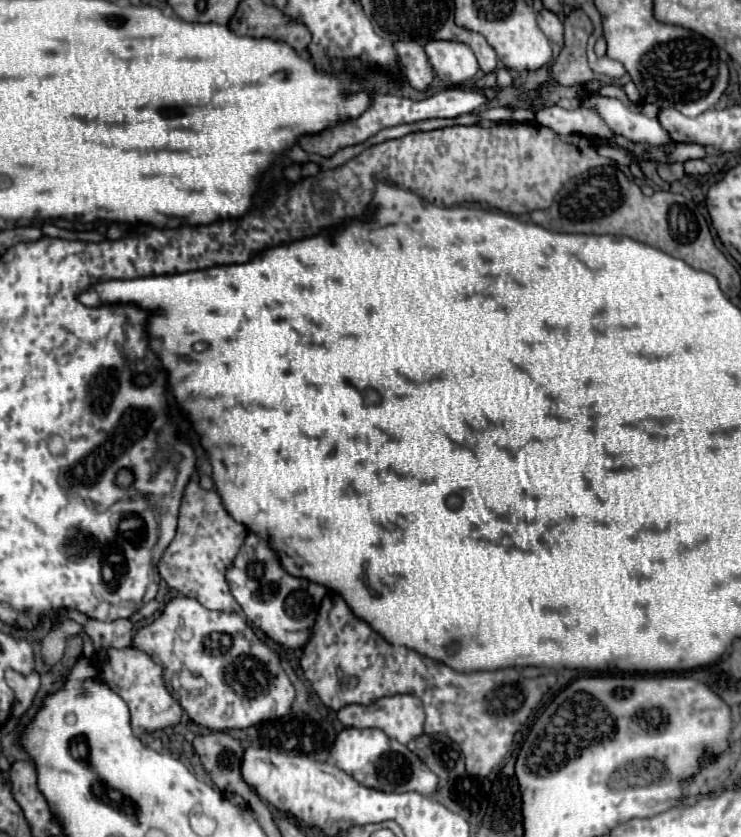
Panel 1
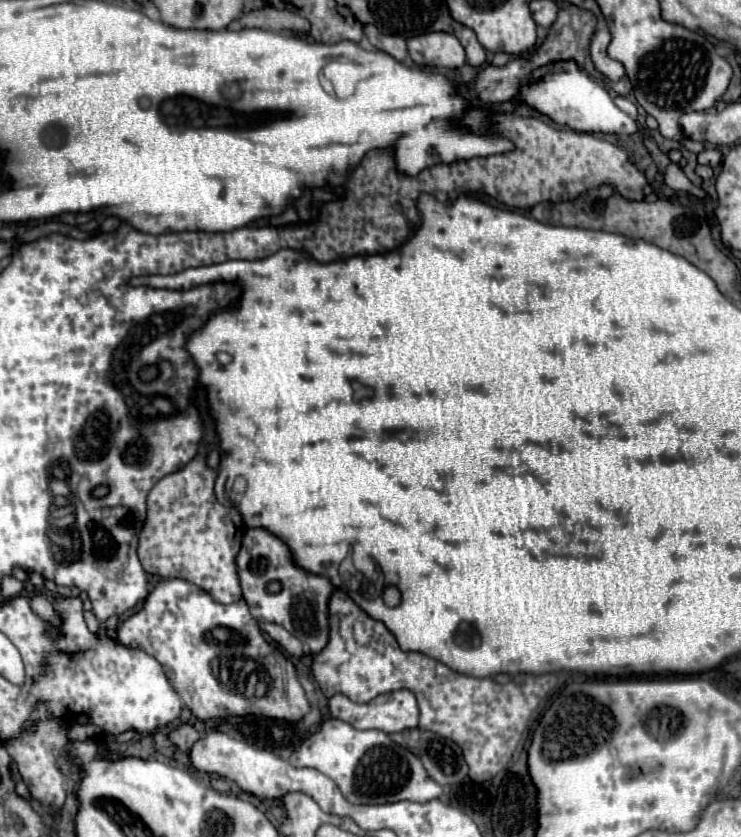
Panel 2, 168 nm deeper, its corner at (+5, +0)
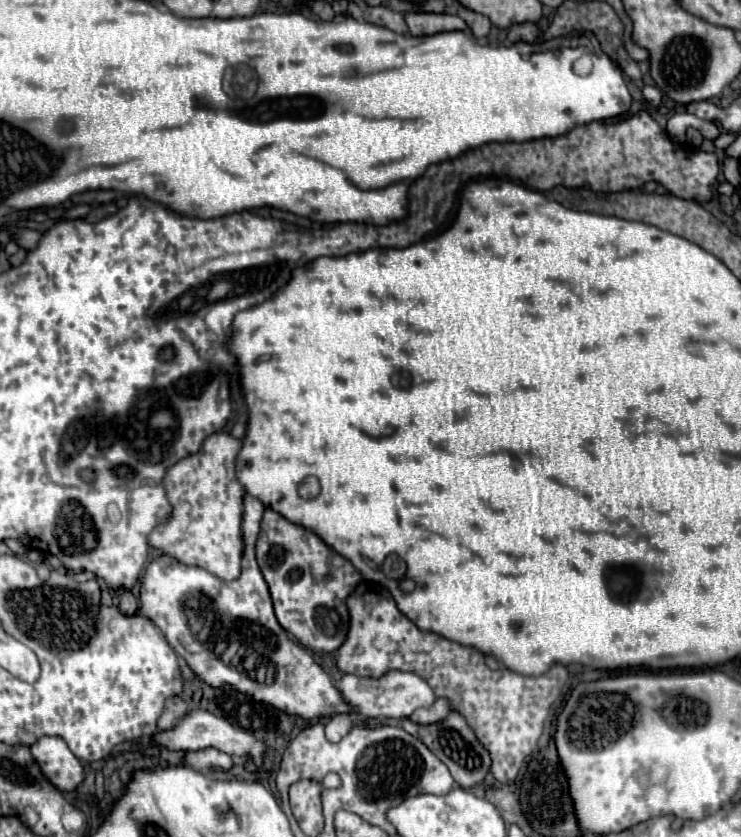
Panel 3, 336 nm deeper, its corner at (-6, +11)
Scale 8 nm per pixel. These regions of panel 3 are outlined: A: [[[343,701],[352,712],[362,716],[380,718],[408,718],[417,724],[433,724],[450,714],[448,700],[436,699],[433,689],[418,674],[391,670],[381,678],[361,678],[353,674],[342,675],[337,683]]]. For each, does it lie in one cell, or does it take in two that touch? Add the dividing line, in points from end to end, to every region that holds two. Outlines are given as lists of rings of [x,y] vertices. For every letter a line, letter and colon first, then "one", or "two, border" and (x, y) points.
A: two, border (436, 699), (426, 707), (419, 707), (409, 716)

